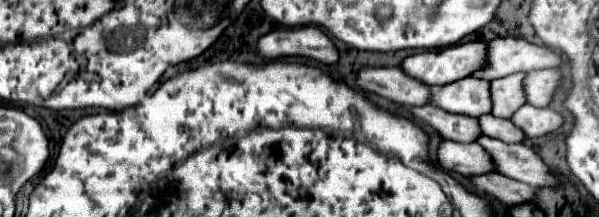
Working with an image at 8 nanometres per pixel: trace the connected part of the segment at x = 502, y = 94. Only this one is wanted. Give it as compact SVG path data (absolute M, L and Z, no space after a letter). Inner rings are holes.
M511 74L491 82L493 116L511 118L523 104L527 104L527 96L523 92L523 76L525 74Z

